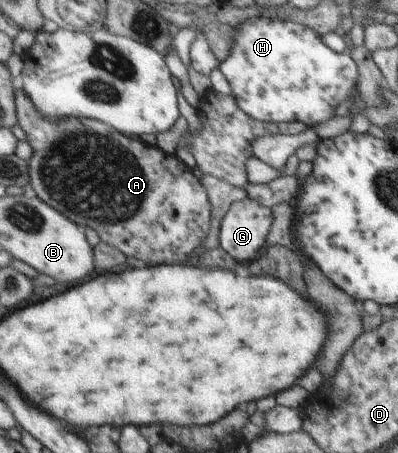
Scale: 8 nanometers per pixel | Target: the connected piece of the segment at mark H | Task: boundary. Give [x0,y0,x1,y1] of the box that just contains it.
[219,16,358,128]

